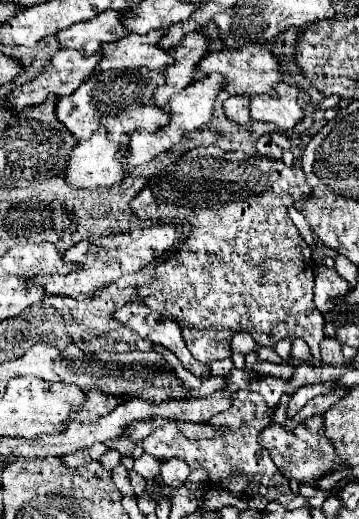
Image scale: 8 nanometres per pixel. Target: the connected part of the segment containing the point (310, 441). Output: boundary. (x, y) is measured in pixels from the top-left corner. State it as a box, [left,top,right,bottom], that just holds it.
[260,416,336,488]

